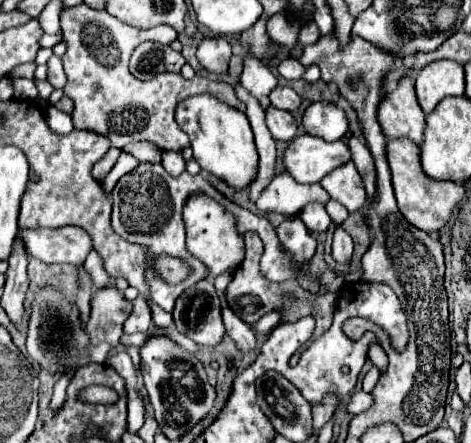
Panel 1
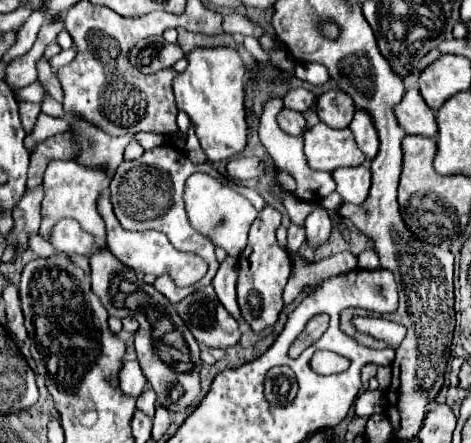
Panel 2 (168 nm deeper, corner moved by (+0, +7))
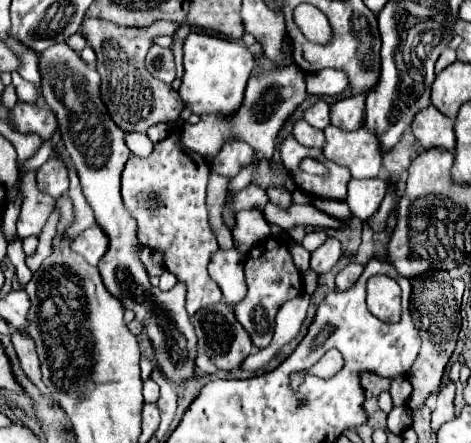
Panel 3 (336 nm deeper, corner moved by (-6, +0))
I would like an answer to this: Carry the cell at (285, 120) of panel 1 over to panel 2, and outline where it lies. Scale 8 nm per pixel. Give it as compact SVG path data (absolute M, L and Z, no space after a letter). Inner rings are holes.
M284 108L284 110L278 114L278 124L280 124L280 128L282 128L286 134L290 134L290 136L298 136L298 134L302 134L304 128L306 128L304 116L298 114L298 112L294 112L294 110L288 110L288 108Z

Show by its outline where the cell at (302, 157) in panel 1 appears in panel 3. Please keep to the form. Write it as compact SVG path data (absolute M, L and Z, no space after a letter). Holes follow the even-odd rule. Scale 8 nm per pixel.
M328 125L324 129L326 143L322 153L326 159L346 167L352 177L378 177L382 167L382 153L376 137L360 127L356 131L342 131L338 127Z

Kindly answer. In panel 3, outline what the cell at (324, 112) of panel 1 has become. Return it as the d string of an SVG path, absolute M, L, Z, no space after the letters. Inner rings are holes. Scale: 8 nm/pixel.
M362 95L340 99L330 105L330 123L344 131L354 131L354 129L362 127L362 121L364 121L362 111L364 111Z

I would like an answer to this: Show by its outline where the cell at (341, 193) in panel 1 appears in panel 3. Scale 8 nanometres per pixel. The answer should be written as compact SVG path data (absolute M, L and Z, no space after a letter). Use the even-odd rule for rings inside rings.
M350 179L348 181L348 195L346 203L354 217L366 221L374 215L386 195L386 181L374 179Z

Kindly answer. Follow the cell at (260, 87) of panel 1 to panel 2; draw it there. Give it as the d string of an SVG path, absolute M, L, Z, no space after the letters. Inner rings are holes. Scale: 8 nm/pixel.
M268 100L266 106L264 106L264 114L260 118L260 128L258 128L258 134L260 134L260 140L266 148L266 152L270 154L270 158L274 160L274 178L276 178L276 192L282 194L282 192L288 192L300 200L306 200L306 202L320 202L324 196L332 194L336 190L336 184L334 184L334 178L330 172L318 172L318 170L312 170L308 164L306 164L306 156L302 152L302 138L296 138L296 136L288 136L286 132L280 130L278 122L276 122L276 116L278 112L284 108L282 100Z

